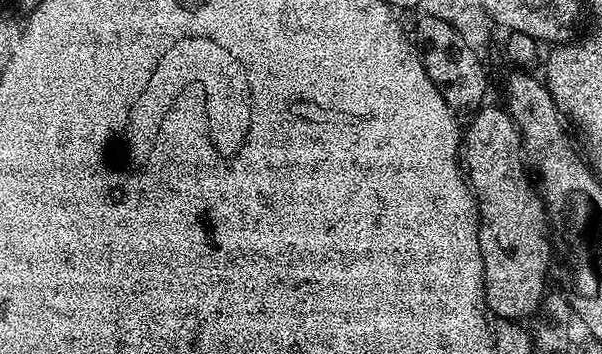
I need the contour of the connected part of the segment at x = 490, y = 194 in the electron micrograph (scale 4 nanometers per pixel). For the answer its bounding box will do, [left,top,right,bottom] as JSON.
[461,106,553,322]

